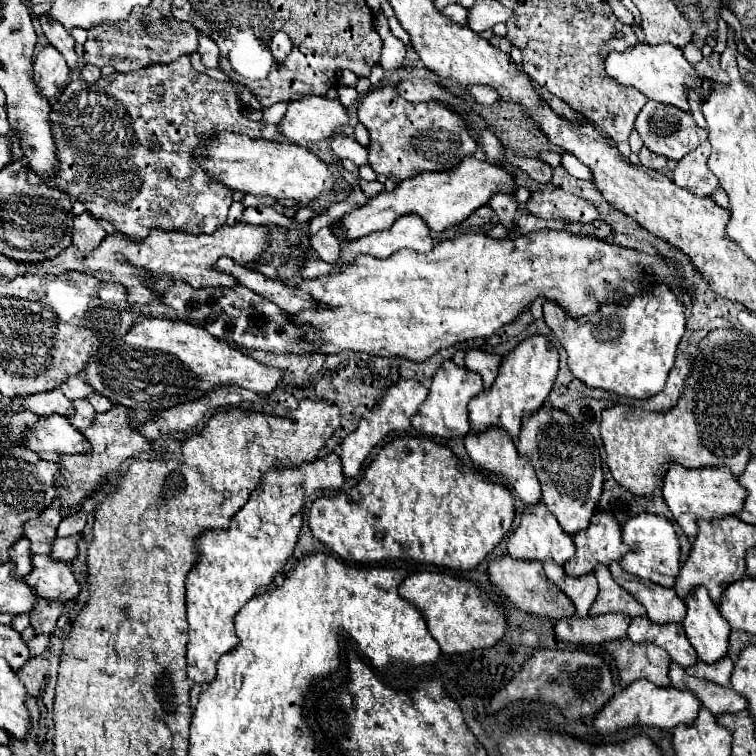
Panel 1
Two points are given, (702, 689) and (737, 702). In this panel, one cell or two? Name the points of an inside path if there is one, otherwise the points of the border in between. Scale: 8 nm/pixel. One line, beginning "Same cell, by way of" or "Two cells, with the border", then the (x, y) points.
Same cell, by way of (736, 700)

